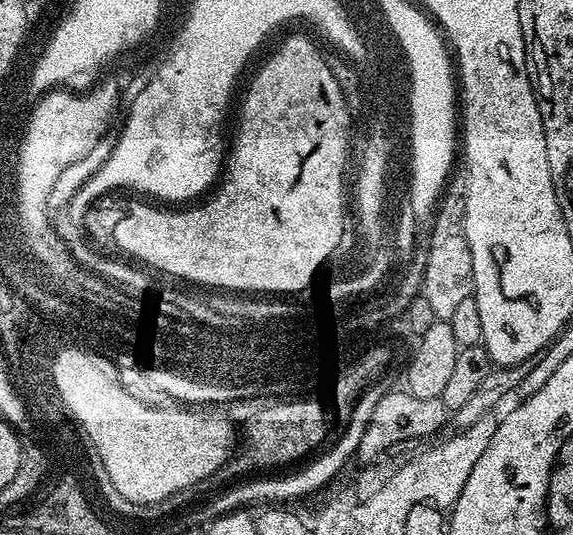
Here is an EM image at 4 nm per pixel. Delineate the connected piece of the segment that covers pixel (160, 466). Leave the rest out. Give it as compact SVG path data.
M79 347L59 358L56 374L59 388L71 409L82 417L95 445L107 449L107 469L128 506L158 506L169 495L206 481L231 460L237 448L237 429L226 416L206 417L133 399L119 386L114 360L101 356Z

